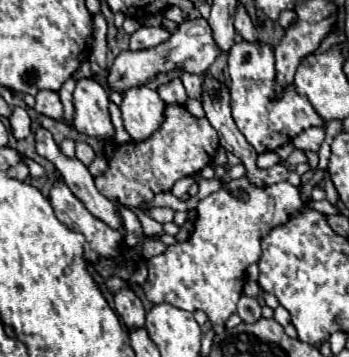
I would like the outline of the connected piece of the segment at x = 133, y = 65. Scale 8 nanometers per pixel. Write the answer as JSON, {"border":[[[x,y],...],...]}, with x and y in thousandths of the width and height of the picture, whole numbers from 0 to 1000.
{"border":[[[587,50],[570,56],[536,56],[524,67],[507,73],[507,90],[490,95],[490,106],[479,106],[479,118],[461,118],[456,129],[438,129],[433,140],[352,140],[324,185],[312,190],[312,213],[307,213],[307,246],[312,258],[364,258],[370,246],[387,241],[415,241],[421,230],[444,224],[450,207],[484,207],[496,196],[536,196],[547,207],[576,213],[628,157],[633,146],[622,140],[610,101],[605,101],[605,78],[593,67]]]}

